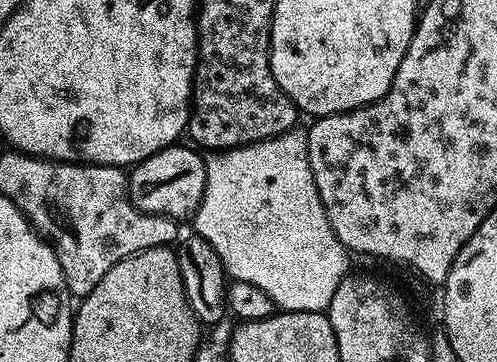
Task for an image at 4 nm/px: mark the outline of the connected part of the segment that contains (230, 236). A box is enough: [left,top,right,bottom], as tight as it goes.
[195,129,350,312]

